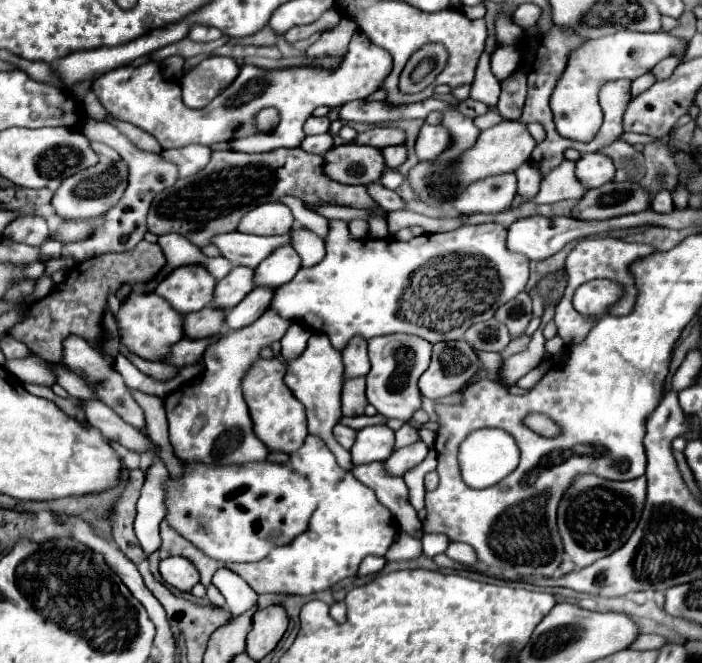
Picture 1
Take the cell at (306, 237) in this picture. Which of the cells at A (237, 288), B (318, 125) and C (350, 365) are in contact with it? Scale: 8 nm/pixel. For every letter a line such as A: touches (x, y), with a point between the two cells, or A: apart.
A: apart
B: apart
C: apart

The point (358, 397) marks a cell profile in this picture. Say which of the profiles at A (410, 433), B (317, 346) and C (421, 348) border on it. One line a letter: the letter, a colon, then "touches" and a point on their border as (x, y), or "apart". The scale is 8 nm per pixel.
A: apart
B: touches (340, 400)
C: touches (364, 391)

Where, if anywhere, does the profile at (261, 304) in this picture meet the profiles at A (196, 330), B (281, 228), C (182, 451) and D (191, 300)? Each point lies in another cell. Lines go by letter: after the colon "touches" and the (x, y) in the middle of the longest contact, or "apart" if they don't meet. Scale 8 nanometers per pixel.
A: touches (225, 319)
B: apart
C: touches (248, 324)
D: apart

